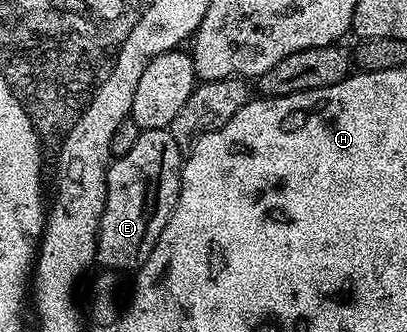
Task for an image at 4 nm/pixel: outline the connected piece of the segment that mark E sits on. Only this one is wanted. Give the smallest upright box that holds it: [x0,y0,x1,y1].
[96,129,183,272]

